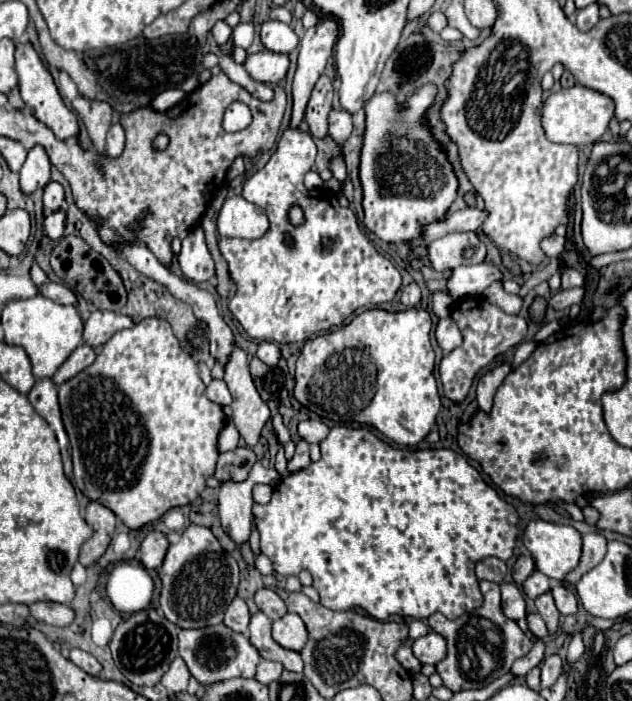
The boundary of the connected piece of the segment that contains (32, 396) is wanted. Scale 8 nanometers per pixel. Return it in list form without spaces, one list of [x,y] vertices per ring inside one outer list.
[[[49,378],[39,380],[33,390],[27,394],[31,406],[35,408],[37,414],[41,414],[49,426],[55,430],[55,436],[59,440],[61,446],[61,456],[63,456],[63,466],[65,466],[65,474],[67,478],[73,476],[73,468],[71,468],[71,448],[69,448],[69,438],[67,432],[63,428],[61,422],[61,412],[59,412],[59,402],[57,402],[57,384]]]

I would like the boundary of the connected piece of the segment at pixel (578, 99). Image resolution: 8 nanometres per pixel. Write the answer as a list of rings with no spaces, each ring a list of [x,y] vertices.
[[[573,86],[559,92],[553,92],[541,108],[541,126],[545,136],[555,144],[573,144],[573,146],[589,146],[601,140],[605,134],[609,120],[613,118],[613,102],[605,94],[595,90]]]

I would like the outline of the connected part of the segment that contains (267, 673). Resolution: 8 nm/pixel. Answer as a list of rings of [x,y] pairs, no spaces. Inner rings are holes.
[[[261,660],[259,666],[257,666],[257,674],[255,674],[255,678],[257,678],[261,684],[269,684],[269,682],[273,682],[275,678],[279,678],[281,672],[283,672],[283,666],[281,666],[279,662]]]

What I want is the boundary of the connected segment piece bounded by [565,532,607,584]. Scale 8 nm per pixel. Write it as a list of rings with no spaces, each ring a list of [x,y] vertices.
[[[591,532],[583,536],[583,556],[579,566],[567,574],[565,582],[567,584],[575,584],[585,572],[593,570],[603,558],[605,558],[605,550],[607,550],[607,540],[601,532]]]

